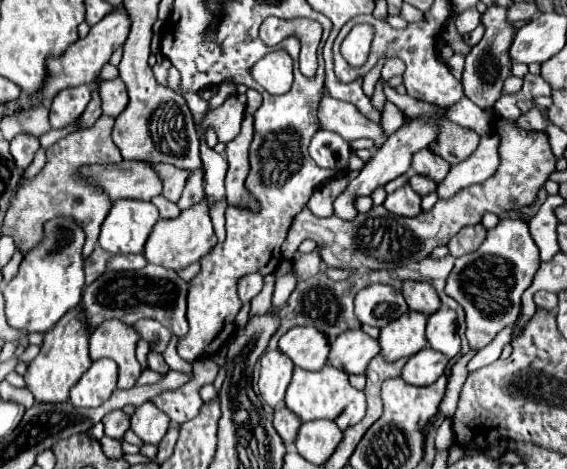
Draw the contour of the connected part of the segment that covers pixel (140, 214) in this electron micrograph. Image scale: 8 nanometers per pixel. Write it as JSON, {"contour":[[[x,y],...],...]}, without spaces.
{"contour":[[[120,199],[102,223],[100,247],[110,253],[142,253],[156,221],[158,209],[154,203]]]}

